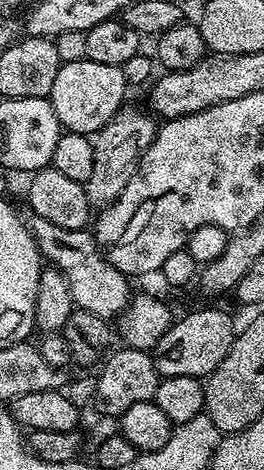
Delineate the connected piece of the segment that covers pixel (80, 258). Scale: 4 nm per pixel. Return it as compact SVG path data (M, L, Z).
M31 215L29 219L31 236L37 243L40 255L50 266L56 267L65 277L69 285L71 300L76 308L89 313L97 313L97 317L108 321L122 315L123 310L133 298L132 280L122 275L108 259L103 256L95 243L95 236L90 230L61 229L61 225L53 225L53 221L45 221L45 217Z

